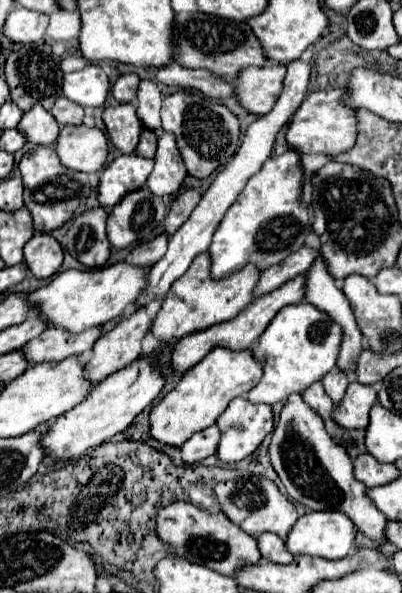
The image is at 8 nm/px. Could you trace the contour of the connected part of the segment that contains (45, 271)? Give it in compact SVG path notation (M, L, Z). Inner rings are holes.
M34 234L24 246L24 260L36 278L50 278L62 266L62 246L50 234Z

